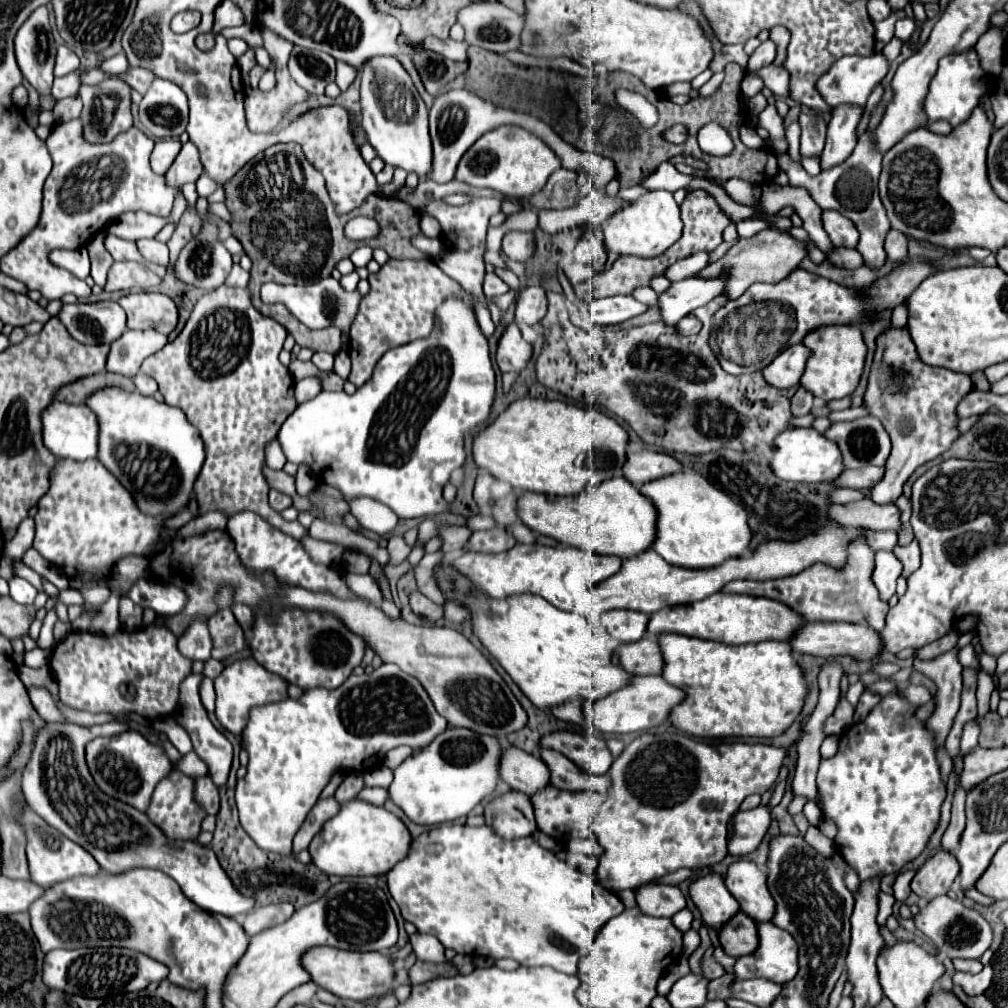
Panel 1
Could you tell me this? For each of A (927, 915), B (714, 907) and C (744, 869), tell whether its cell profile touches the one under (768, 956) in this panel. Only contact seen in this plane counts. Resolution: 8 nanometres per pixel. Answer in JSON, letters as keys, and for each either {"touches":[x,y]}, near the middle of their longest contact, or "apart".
{"A":"apart","B":"apart","C":{"touches":[763,920]}}

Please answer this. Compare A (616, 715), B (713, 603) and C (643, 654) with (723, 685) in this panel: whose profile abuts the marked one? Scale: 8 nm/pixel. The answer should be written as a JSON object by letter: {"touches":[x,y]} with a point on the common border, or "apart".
{"A":{"touches":[676,702]},"B":{"touches":[720,641]},"C":{"touches":[661,654]}}

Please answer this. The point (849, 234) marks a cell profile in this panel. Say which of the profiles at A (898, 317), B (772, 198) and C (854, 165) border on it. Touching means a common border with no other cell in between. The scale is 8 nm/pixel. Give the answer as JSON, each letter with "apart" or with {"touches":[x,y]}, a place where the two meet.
{"A":"apart","B":{"touches":[824,229]},"C":{"touches":[848,219]}}

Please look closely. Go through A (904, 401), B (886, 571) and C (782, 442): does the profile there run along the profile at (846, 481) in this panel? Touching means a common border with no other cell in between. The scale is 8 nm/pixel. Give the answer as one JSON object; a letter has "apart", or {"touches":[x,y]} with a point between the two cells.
{"A":{"touches":[878,480]},"B":"apart","C":{"touches":[838,476]}}

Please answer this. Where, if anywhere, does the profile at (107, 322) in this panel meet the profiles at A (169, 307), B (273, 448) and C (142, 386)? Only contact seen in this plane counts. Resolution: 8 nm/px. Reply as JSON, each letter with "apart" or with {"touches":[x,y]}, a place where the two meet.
{"A":{"touches":[124,311]},"B":"apart","C":"apart"}

